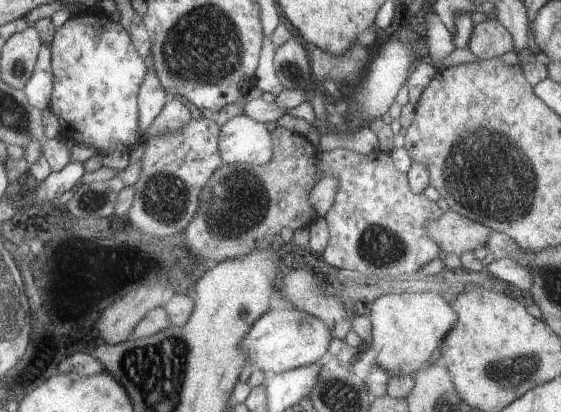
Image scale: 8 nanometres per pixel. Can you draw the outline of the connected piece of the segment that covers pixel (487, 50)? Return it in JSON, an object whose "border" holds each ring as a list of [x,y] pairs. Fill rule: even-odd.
{"border":[[[487,19],[474,26],[468,50],[478,59],[491,59],[515,50],[514,38],[498,19]]]}

